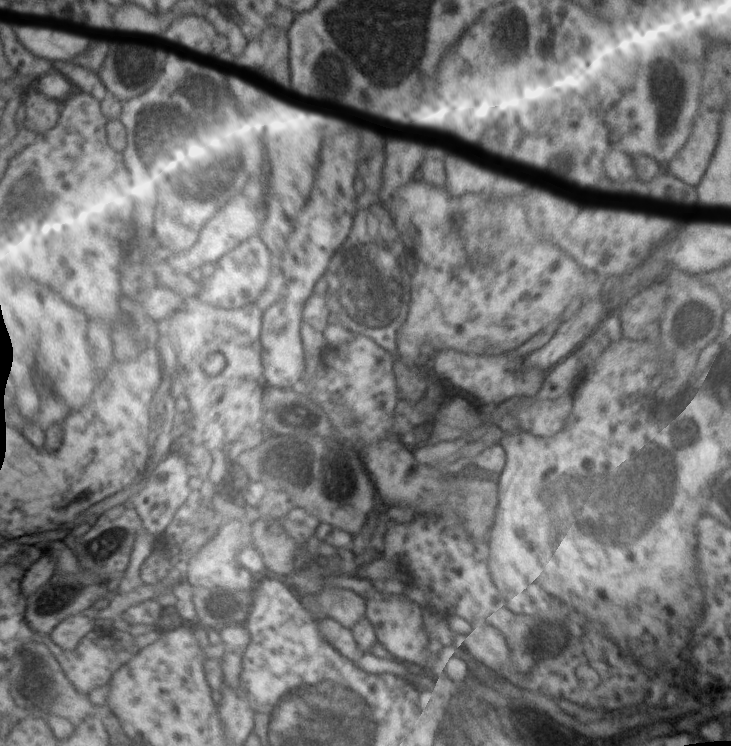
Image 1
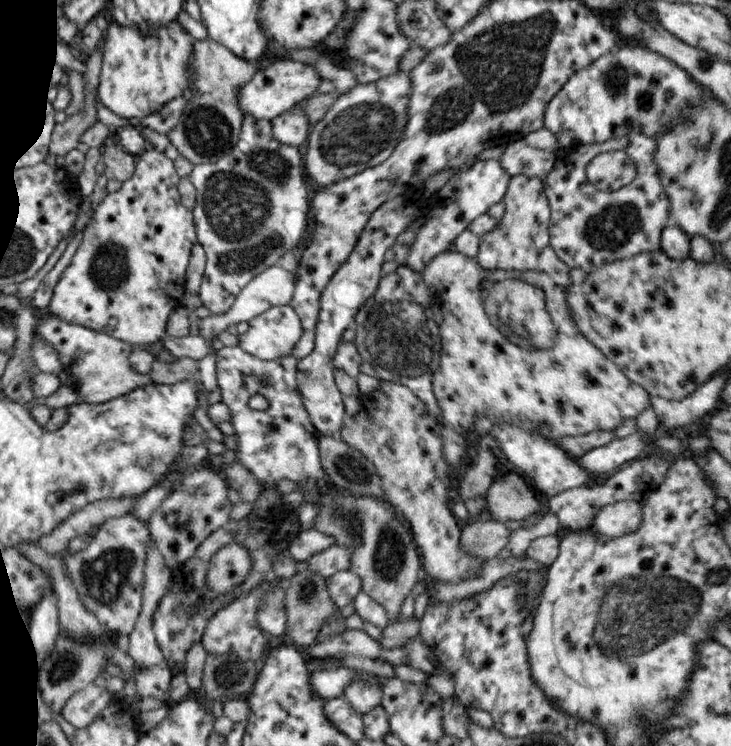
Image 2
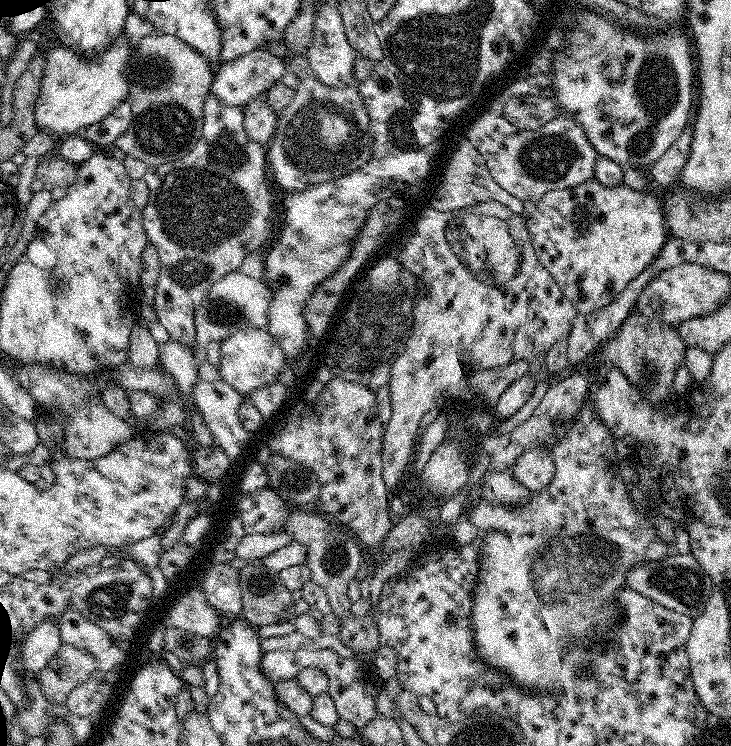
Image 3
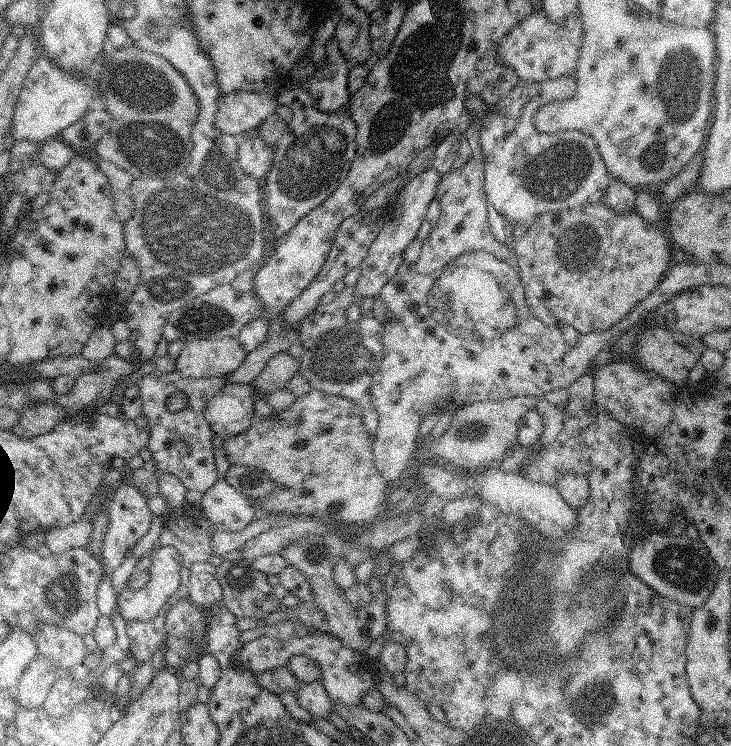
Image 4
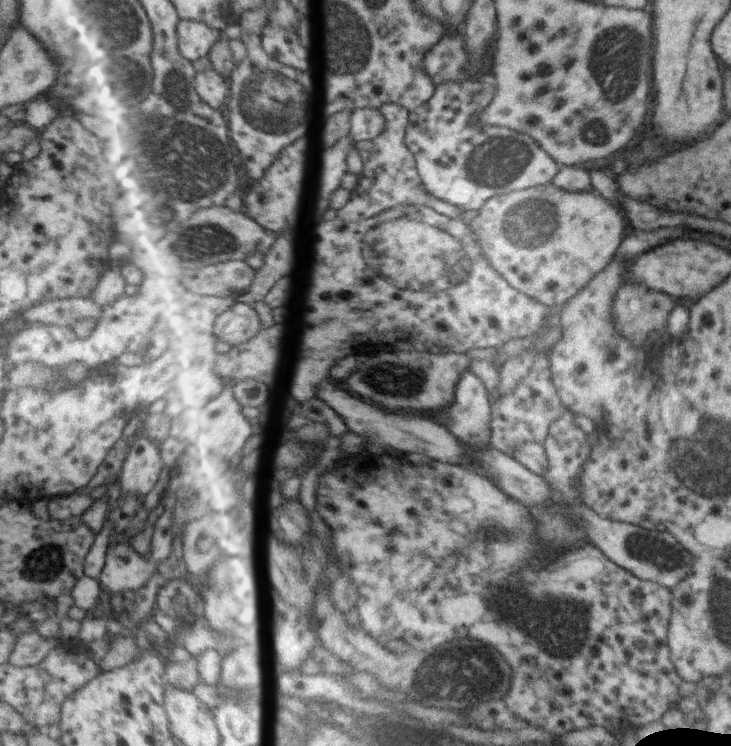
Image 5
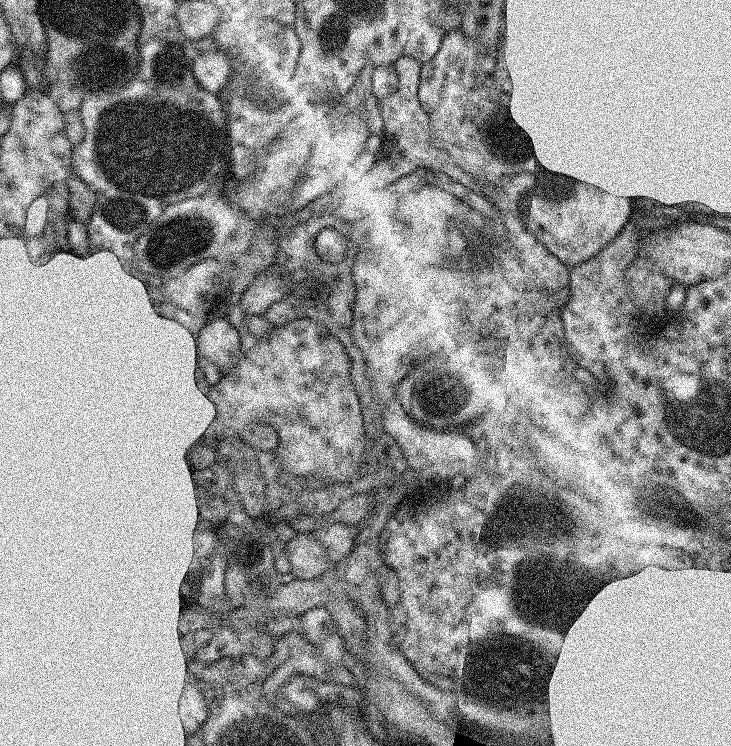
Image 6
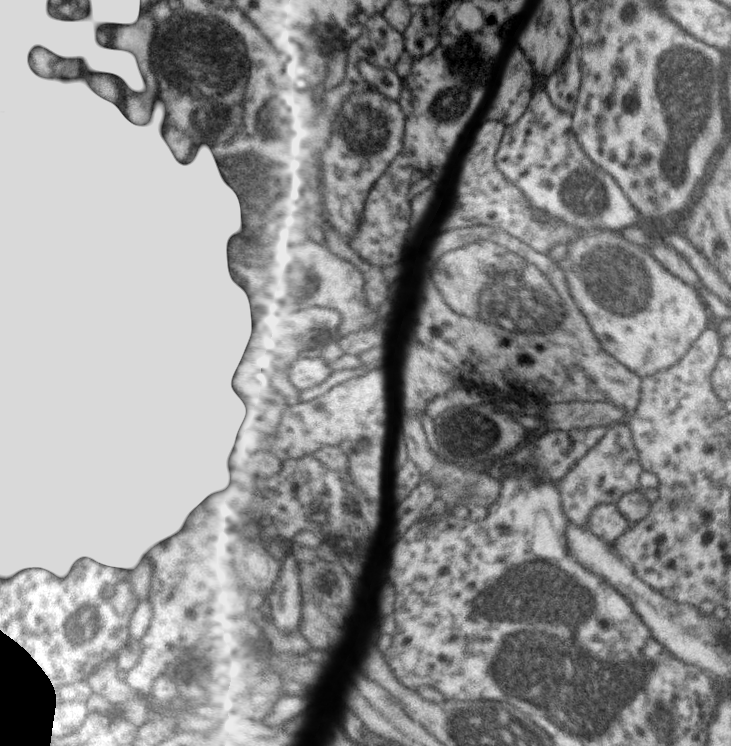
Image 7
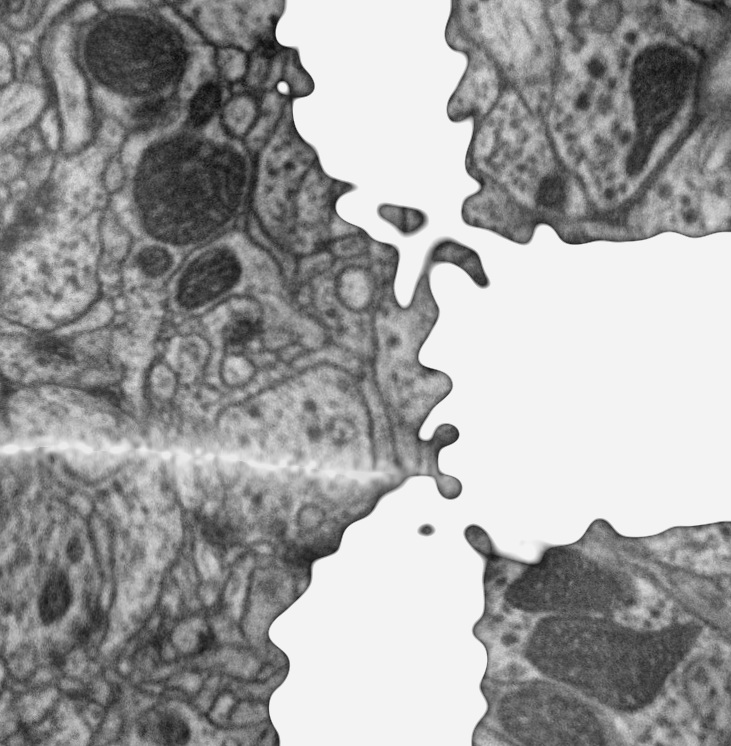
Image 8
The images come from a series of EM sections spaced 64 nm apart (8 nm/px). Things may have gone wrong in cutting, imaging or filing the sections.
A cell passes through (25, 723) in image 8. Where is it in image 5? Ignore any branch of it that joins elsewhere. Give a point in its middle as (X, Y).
(33, 647)

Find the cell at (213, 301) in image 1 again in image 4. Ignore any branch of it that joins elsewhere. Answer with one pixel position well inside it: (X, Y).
(214, 358)

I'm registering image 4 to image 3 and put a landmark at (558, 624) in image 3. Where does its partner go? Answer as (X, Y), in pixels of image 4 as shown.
(571, 655)

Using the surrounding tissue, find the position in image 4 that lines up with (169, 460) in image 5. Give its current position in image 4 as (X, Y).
(163, 511)

